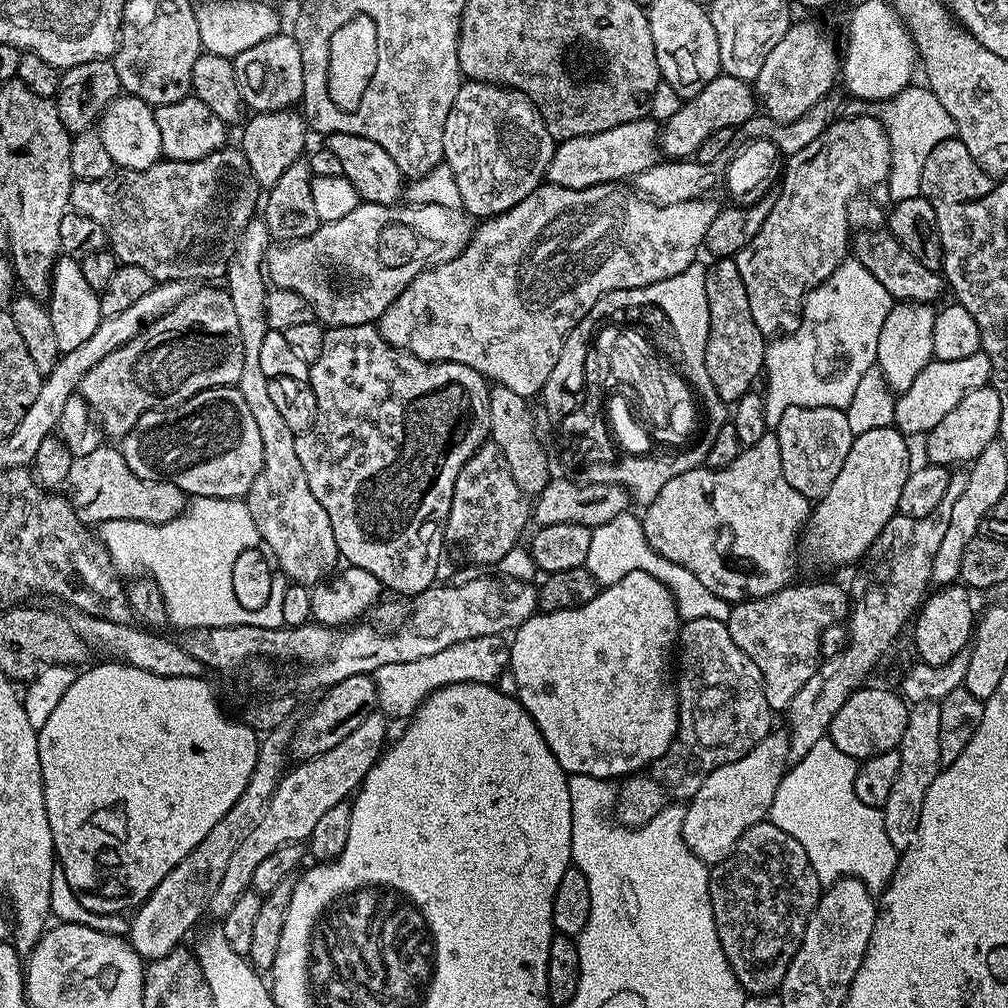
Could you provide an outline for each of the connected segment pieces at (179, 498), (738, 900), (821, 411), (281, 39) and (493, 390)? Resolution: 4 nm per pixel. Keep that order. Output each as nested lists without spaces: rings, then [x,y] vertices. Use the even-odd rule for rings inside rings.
[[[101,446],[90,450],[90,454],[75,457],[70,466],[66,488],[70,493],[73,510],[80,521],[89,526],[99,526],[108,520],[165,524],[180,515],[186,507],[186,494],[176,483],[138,478],[138,474],[126,466],[126,458],[119,447]]]
[[[771,822],[755,824],[750,826],[750,830],[746,830],[746,834],[742,834],[742,838],[736,843],[735,850],[722,863],[711,865],[708,874],[708,889],[710,890],[710,906],[714,914],[718,938],[722,942],[722,950],[726,954],[738,982],[744,987],[745,993],[748,996],[766,996],[775,993],[779,989],[780,983],[786,978],[786,970],[802,942],[806,922],[810,922],[810,914],[815,910],[822,891],[818,874],[814,874],[814,866],[810,866],[810,858],[806,858],[806,850],[802,850],[802,845],[795,838],[790,838],[790,834],[786,834],[786,830],[778,830],[778,826],[774,826]]]
[[[790,406],[786,414],[774,425],[778,438],[778,450],[782,454],[782,474],[786,474],[786,482],[798,490],[810,502],[815,502],[830,490],[834,478],[838,478],[838,470],[842,470],[842,462],[846,462],[846,454],[850,454],[854,435],[847,422],[845,409],[830,406]]]
[[[277,34],[266,38],[266,42],[258,42],[258,46],[250,46],[250,50],[242,50],[232,60],[234,74],[238,78],[238,90],[241,101],[252,107],[253,113],[257,112],[282,112],[301,103],[304,95],[304,75],[302,74],[302,50],[298,50],[295,35]]]
[[[493,383],[488,389],[490,398],[490,440],[498,445],[506,462],[510,466],[510,474],[514,474],[514,482],[526,494],[539,494],[553,479],[554,472],[548,465],[548,452],[544,449],[541,433],[536,430],[534,408],[531,408],[529,397],[514,394],[507,386]]]

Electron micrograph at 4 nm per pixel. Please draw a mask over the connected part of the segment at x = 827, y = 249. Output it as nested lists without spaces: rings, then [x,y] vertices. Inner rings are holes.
[[[875,115],[872,116],[856,116],[853,120],[837,119],[826,131],[814,140],[804,149],[799,150],[793,156],[787,157],[786,163],[782,169],[782,179],[778,184],[776,192],[776,201],[774,202],[774,210],[770,210],[770,215],[766,218],[766,222],[762,222],[762,230],[758,230],[758,234],[754,234],[751,242],[737,252],[734,259],[738,266],[738,274],[742,274],[742,282],[746,285],[746,298],[750,298],[750,314],[754,314],[754,322],[758,326],[758,330],[762,330],[765,338],[775,338],[783,336],[787,333],[798,330],[800,319],[804,316],[804,300],[812,291],[822,282],[826,282],[826,278],[830,278],[830,274],[834,274],[834,270],[838,270],[838,266],[849,255],[850,252],[850,229],[848,227],[848,219],[846,218],[846,206],[854,197],[867,193],[868,188],[876,188],[887,181],[890,174],[890,138],[886,134],[883,124]]]

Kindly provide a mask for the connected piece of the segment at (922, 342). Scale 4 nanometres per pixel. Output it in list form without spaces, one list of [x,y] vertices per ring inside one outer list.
[[[918,302],[893,303],[886,322],[882,322],[882,334],[878,334],[878,354],[875,365],[880,368],[893,393],[910,390],[914,378],[932,361],[934,350],[934,318],[937,309],[932,304]]]

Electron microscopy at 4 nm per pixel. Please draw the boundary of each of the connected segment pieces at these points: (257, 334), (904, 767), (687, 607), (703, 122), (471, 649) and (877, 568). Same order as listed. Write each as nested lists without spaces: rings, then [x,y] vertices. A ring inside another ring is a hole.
[[[253,218],[236,241],[236,249],[228,260],[226,273],[226,291],[238,314],[244,347],[242,378],[238,387],[242,398],[246,398],[246,406],[250,406],[250,414],[254,414],[254,422],[258,422],[264,455],[262,470],[258,470],[258,478],[254,478],[254,486],[250,486],[246,503],[250,518],[254,518],[254,526],[258,526],[263,547],[271,553],[276,564],[280,563],[277,564],[279,571],[284,572],[293,584],[315,586],[337,571],[336,563],[341,563],[342,557],[338,542],[334,542],[334,526],[330,526],[330,517],[326,515],[326,510],[322,510],[322,502],[314,498],[310,482],[306,482],[302,462],[298,462],[297,433],[286,426],[282,413],[270,399],[269,380],[266,374],[262,374],[262,366],[258,363],[262,338],[266,338],[270,331],[264,309],[270,291],[270,284],[266,279],[266,249],[269,244],[270,237],[263,219]]]
[[[926,701],[912,704],[908,710],[909,721],[902,733],[898,747],[898,778],[894,778],[894,786],[890,790],[890,798],[886,798],[883,806],[884,825],[890,842],[894,842],[896,851],[905,852],[916,840],[918,822],[922,814],[922,802],[926,802],[926,790],[930,790],[930,782],[940,773],[940,751],[938,750],[938,729],[940,728],[940,705],[937,701]]]
[[[629,510],[618,514],[618,518],[610,518],[610,522],[602,522],[602,526],[592,529],[590,551],[586,553],[584,567],[596,579],[597,584],[607,586],[626,578],[626,574],[631,572],[645,572],[658,578],[662,586],[672,591],[681,621],[714,618],[726,622],[730,618],[732,604],[718,598],[714,590],[702,586],[702,582],[698,582],[698,578],[694,578],[694,574],[686,570],[686,566],[678,566],[678,562],[670,562],[670,558],[662,558],[662,554],[655,552],[646,542],[641,517],[637,513],[635,516],[634,512]]]
[[[718,75],[714,78],[714,82],[710,82],[710,86],[706,86],[706,90],[683,101],[674,118],[663,121],[660,128],[659,151],[673,161],[695,157],[698,146],[702,146],[702,142],[706,142],[710,134],[718,134],[718,130],[723,128],[735,130],[740,124],[757,115],[757,112],[758,101],[753,85],[749,81]]]
[[[503,635],[470,638],[464,642],[452,644],[440,653],[420,658],[418,662],[390,663],[379,667],[372,674],[375,688],[378,690],[377,707],[389,719],[409,719],[421,701],[430,693],[446,685],[462,682],[478,682],[495,685],[500,675],[508,668],[508,650],[510,644]]]
[[[953,471],[948,478],[946,494],[942,494],[942,502],[938,502],[938,506],[926,514],[926,518],[906,518],[899,514],[890,518],[864,559],[859,561],[855,569],[856,577],[850,587],[850,607],[846,621],[848,641],[838,654],[821,659],[810,682],[806,682],[806,686],[794,694],[786,709],[788,755],[793,761],[801,760],[810,746],[814,746],[814,742],[829,735],[831,720],[838,714],[842,704],[865,683],[868,671],[879,662],[907,622],[909,625],[913,619],[932,584],[934,554],[938,554],[938,546],[946,534],[950,510],[954,502],[958,502],[962,490],[966,490],[967,478],[967,471]]]

